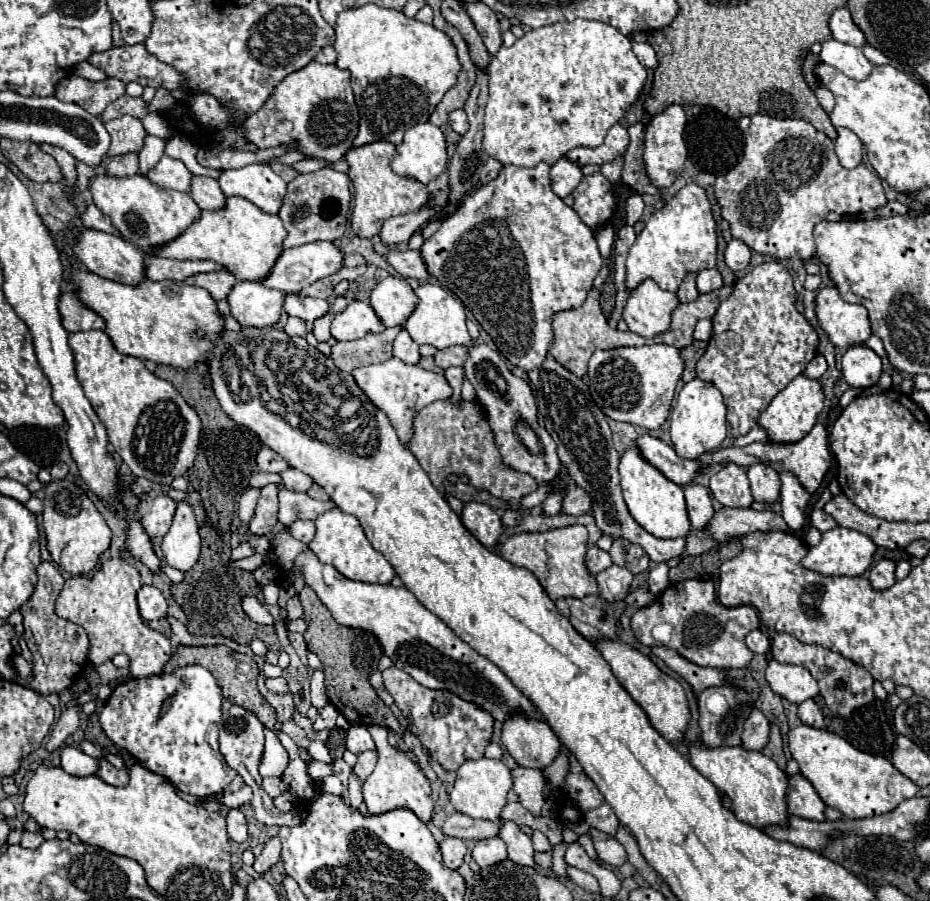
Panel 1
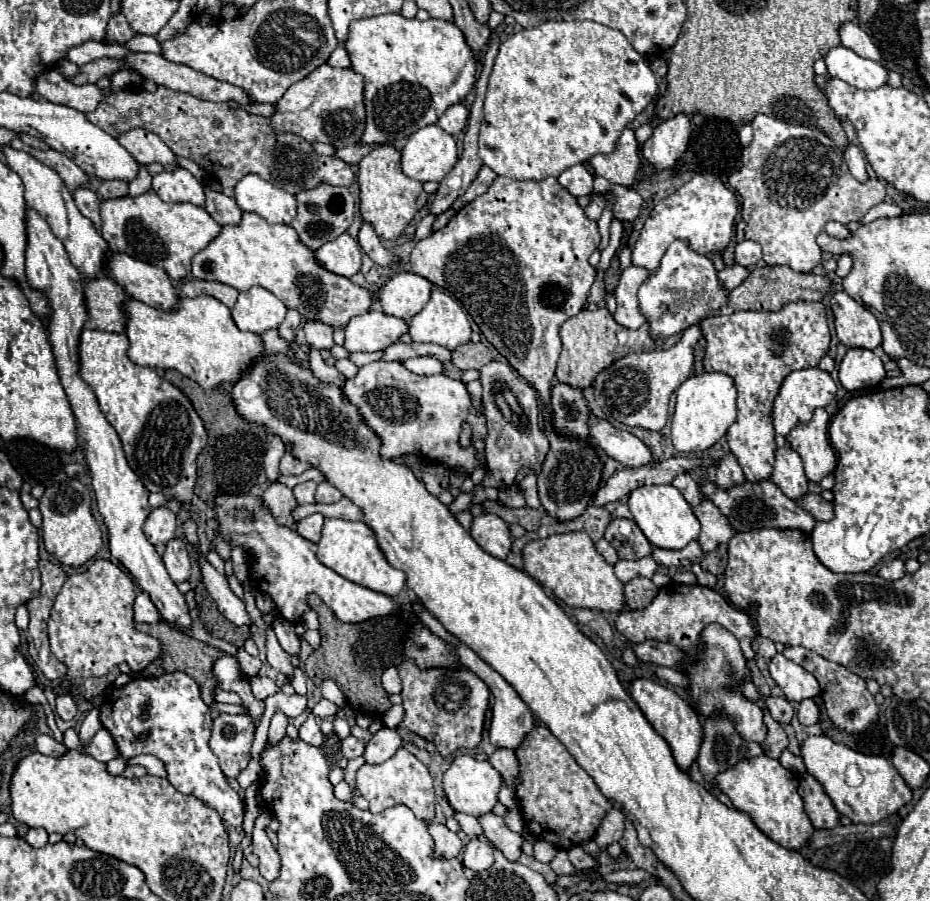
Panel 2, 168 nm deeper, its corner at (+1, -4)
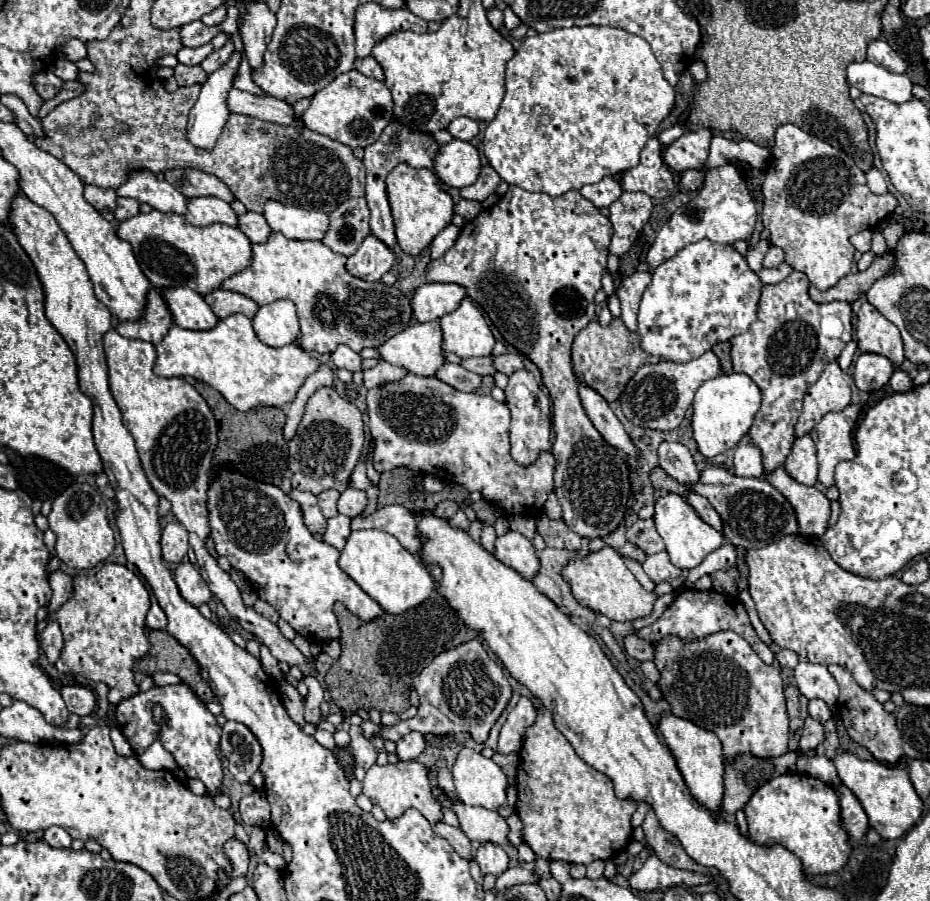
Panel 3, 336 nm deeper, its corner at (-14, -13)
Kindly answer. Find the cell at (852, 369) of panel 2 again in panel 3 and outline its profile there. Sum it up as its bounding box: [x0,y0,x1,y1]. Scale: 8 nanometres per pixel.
[854,353,896,391]

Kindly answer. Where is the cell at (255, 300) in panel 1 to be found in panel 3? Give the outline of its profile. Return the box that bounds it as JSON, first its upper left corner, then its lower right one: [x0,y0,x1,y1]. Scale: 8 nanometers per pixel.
[252,299,300,347]

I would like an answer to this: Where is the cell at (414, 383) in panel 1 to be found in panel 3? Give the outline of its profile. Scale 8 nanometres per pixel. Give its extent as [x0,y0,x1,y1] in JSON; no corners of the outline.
[366,373,556,515]

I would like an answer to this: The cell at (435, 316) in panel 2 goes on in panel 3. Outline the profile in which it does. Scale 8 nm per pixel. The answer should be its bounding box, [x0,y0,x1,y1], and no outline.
[440,297,496,357]

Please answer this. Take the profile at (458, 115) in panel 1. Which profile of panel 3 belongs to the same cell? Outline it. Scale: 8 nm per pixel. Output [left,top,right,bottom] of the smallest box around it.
[448,117,478,141]

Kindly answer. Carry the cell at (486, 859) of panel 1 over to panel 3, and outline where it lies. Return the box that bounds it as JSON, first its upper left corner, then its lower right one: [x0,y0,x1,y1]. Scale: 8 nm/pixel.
[476,843,508,877]

